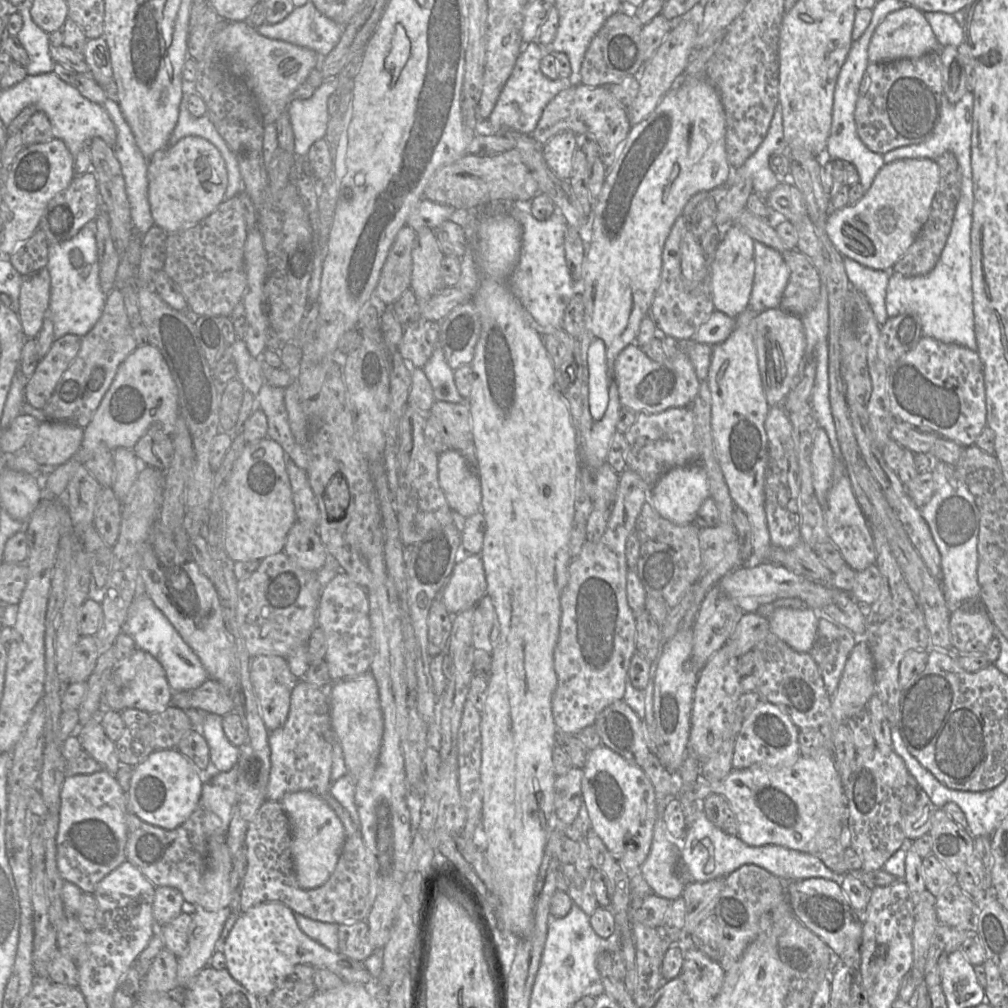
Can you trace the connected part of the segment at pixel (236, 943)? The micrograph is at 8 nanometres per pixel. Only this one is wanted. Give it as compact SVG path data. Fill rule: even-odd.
M265 902L240 913L220 949L231 977L256 997L273 993L296 965L310 964L314 968L332 971L345 982L363 985L384 1004L382 993L386 989L379 986L362 962L340 952L332 952L308 937L299 928L294 912L281 902Z

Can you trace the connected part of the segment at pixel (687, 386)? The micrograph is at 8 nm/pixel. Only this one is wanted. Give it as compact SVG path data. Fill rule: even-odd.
M636 343L629 344L618 354L614 374L621 406L636 414L656 414L669 408L690 407L701 383L684 351L675 358L658 363L652 361Z

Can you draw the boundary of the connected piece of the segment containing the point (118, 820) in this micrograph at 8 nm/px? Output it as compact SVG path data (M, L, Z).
M105 770L66 777L60 792L59 827L56 836L57 867L64 881L93 894L96 885L125 862L128 794L115 776Z

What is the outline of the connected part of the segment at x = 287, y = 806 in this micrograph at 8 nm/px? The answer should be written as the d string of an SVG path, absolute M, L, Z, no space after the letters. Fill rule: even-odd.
M308 791L288 793L280 800L291 825L291 853L296 879L302 889L323 885L334 872L344 842L344 826L333 809L320 796Z

